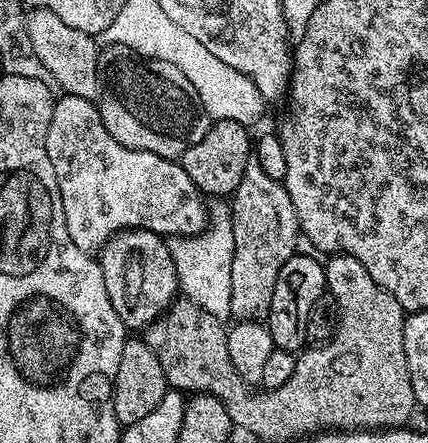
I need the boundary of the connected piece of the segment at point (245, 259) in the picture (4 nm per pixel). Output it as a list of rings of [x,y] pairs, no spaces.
[[[251,160],[244,168],[244,180],[240,180],[228,205],[234,237],[230,318],[239,322],[262,320],[272,308],[272,291],[276,289],[280,268],[284,268],[299,249],[296,208],[292,208],[285,185],[272,180],[257,160]]]

